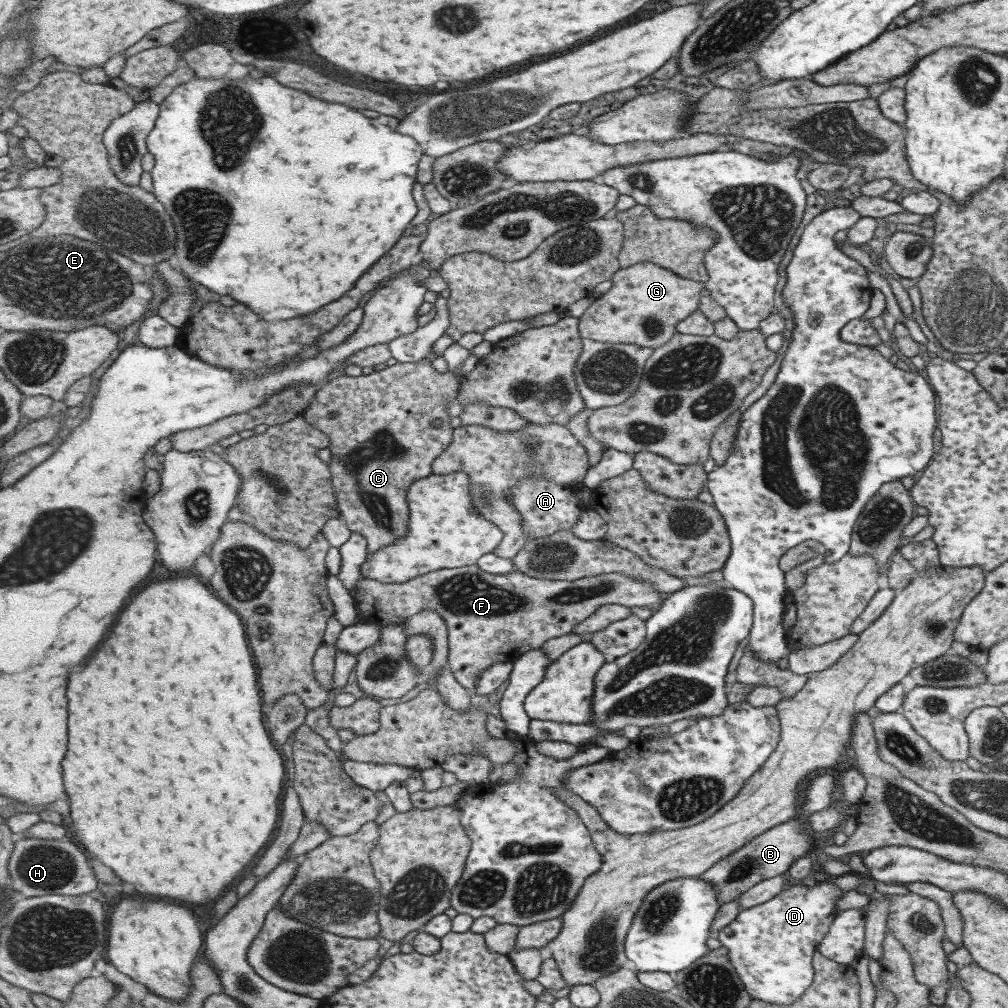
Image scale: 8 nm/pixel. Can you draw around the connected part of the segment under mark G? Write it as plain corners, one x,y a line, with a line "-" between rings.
641,262
613,273
613,290
595,300
580,317
583,339
659,348
676,334
676,325
697,310
705,284
683,279
658,264

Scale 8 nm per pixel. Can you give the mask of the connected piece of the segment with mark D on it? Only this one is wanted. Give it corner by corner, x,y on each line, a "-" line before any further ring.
822,882
817,886
792,885
767,902
741,910
727,926
718,930
714,936
721,946
727,949
729,962
751,1000
787,1006
805,992
813,978
812,954
833,922
834,915
837,913
835,902
841,893
842,890
832,882

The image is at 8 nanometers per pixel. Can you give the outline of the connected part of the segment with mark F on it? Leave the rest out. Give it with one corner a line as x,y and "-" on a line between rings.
475,564
436,570
401,584
387,584
363,577
356,586
355,608
358,621
375,622
382,626
406,622
422,610
434,610
440,614
448,626
449,667
465,688
475,689
479,675
490,666
498,662
515,662
522,654
541,648
552,638
571,633
576,625
587,621
602,606
648,606
653,612
663,604
661,593
643,578
632,578
632,575
617,572
569,581
537,578
517,570
509,574
491,574

